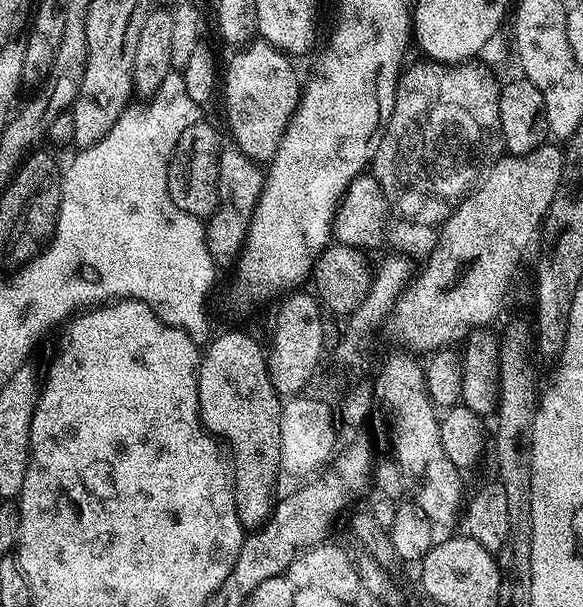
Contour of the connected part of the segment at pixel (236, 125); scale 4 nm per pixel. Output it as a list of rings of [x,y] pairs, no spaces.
[[[257,38],[242,47],[223,68],[223,96],[225,92],[225,120],[229,123],[232,143],[248,160],[268,162],[295,114],[303,91],[302,81],[297,81],[294,61],[272,48],[266,40]]]

